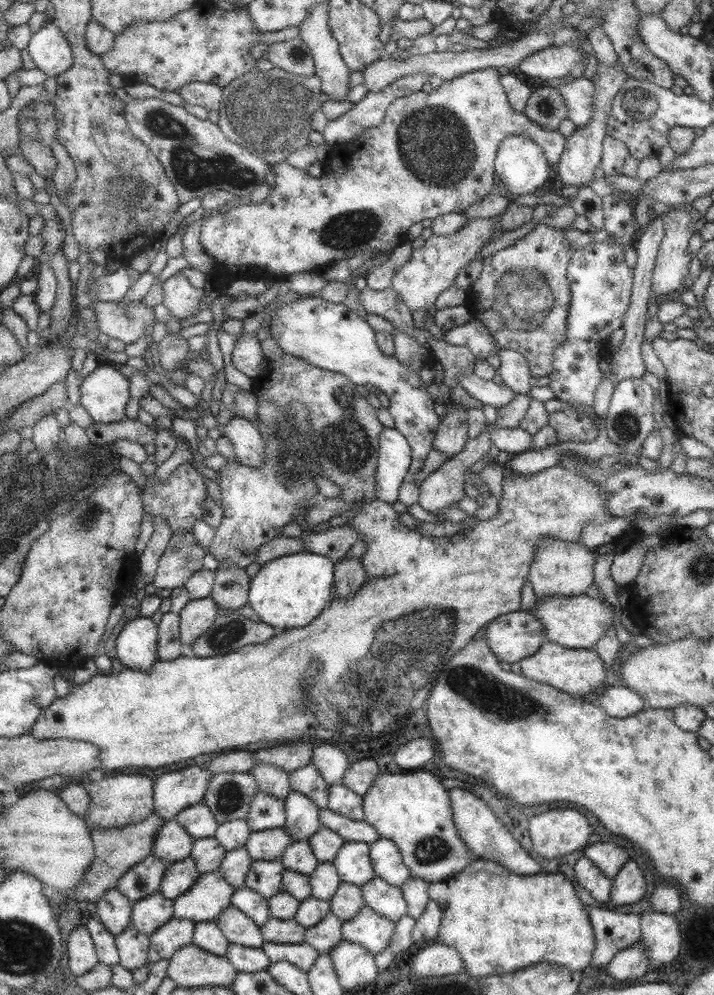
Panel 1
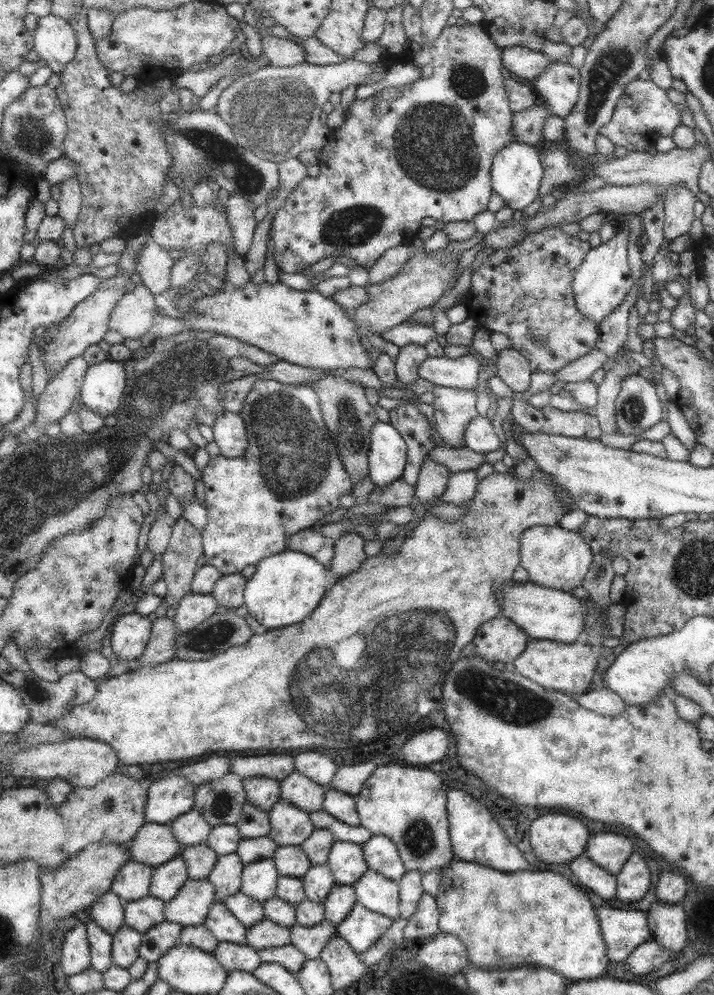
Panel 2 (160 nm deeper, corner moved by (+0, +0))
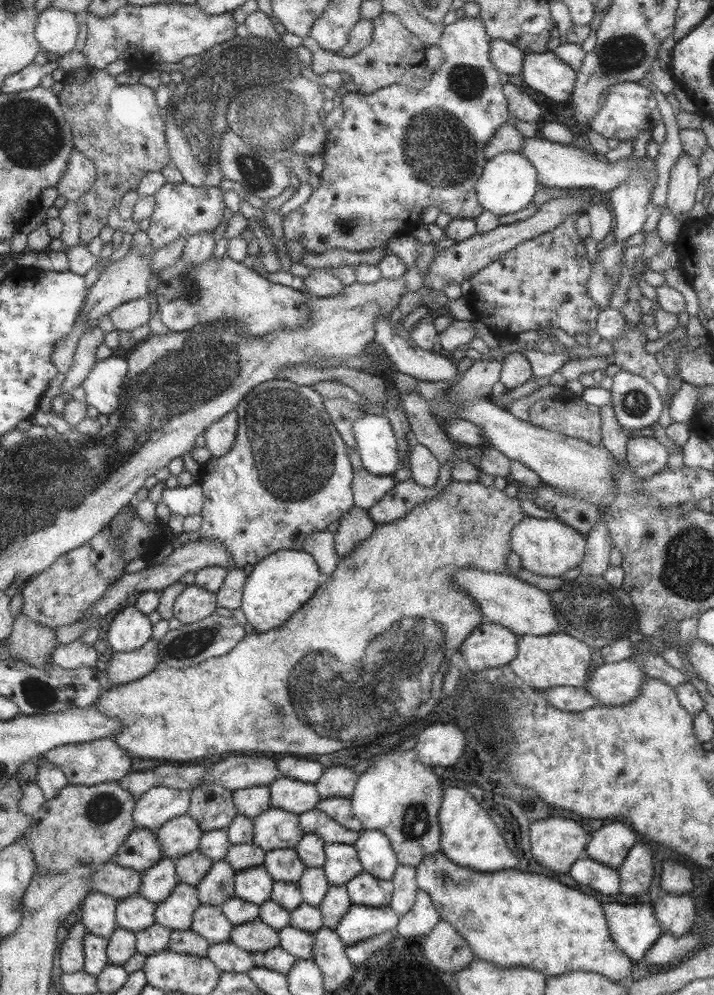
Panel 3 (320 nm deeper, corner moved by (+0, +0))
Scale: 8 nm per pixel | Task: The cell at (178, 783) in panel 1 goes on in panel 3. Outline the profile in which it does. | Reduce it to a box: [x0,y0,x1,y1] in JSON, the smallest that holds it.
[135,787,190,832]

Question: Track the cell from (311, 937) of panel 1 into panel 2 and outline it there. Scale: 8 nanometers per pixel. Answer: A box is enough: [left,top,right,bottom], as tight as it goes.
[288,920,335,959]

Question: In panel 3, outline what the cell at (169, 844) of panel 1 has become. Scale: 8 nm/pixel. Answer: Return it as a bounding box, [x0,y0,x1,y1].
[113,827,162,871]

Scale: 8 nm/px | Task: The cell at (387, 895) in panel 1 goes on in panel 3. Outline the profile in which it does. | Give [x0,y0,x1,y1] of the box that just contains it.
[344,872,393,908]

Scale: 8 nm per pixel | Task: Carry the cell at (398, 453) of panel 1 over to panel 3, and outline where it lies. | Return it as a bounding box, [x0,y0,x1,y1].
[354,414,399,475]

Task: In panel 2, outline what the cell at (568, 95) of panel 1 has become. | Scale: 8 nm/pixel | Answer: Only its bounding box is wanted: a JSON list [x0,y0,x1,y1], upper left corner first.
[531,61,580,118]

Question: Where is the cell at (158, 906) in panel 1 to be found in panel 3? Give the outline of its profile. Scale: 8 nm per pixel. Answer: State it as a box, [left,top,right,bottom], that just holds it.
[118,895,157,933]

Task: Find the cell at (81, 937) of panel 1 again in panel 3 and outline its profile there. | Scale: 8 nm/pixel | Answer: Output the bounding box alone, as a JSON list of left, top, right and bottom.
[60,922,86,973]

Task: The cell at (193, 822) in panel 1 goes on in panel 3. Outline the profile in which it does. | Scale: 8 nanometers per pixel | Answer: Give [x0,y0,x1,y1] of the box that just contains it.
[157,815,202,860]

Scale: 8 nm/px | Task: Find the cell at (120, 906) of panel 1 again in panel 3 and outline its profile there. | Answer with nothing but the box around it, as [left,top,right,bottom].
[79,892,119,939]

